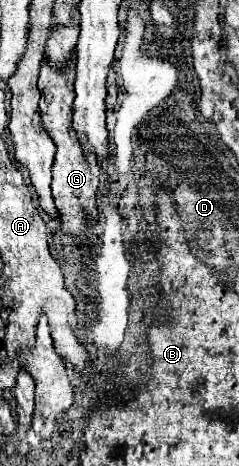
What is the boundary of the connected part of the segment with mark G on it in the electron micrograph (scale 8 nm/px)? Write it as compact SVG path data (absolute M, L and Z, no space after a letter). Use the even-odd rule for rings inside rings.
M44 58L40 66L40 78L38 78L38 88L42 92L40 98L40 112L44 126L48 134L52 136L56 144L56 158L52 166L52 194L54 194L54 204L60 210L60 220L62 220L62 230L74 236L80 236L86 228L88 222L94 220L96 212L96 190L100 182L100 166L96 160L96 154L84 152L80 138L72 126L72 102L74 102L74 62L68 60L60 70L50 66L50 60Z

